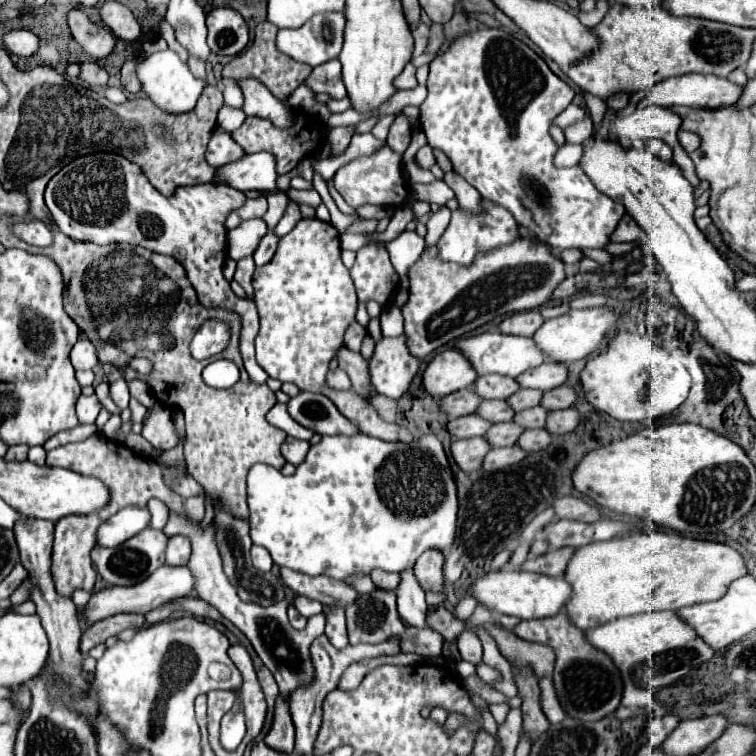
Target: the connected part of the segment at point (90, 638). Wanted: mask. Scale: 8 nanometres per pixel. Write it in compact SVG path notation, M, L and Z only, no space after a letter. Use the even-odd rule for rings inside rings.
M117 613L107 619L101 619L101 621L93 623L91 629L87 629L87 633L83 633L81 653L83 653L83 657L87 657L87 651L91 647L105 643L105 639L113 637L115 633L119 633L123 629L139 629L143 625L145 625L145 615L137 615L137 613Z

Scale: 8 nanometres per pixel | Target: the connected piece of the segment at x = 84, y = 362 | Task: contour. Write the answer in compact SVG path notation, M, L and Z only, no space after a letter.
M79 339L71 349L71 363L77 371L95 369L99 365L95 345L89 339Z

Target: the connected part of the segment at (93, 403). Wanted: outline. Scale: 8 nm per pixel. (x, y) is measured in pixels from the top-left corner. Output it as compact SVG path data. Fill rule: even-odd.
M81 395L79 401L77 401L77 419L79 423L95 423L97 415L101 411L101 403L95 395Z

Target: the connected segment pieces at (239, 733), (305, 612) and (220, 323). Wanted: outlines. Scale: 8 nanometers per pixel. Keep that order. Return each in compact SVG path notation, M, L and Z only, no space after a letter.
M235 703L235 707L221 721L221 747L229 753L233 753L239 747L246 734L243 707L240 703Z
M297 597L297 599L293 601L293 605L299 609L299 613L301 613L303 617L313 617L313 615L317 615L317 613L323 611L323 605L319 605L319 601L309 599L309 597Z
M207 319L191 341L191 357L197 361L209 359L227 349L231 339L231 327L223 319Z

